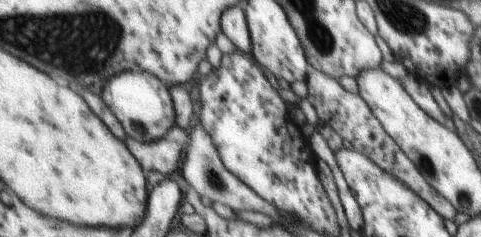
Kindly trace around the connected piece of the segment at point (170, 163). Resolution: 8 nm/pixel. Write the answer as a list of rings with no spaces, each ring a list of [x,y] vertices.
[[[181,126],[173,128],[165,139],[142,143],[128,136],[127,147],[143,164],[145,172],[161,172],[165,177],[181,172],[185,156],[192,143],[192,134]]]

